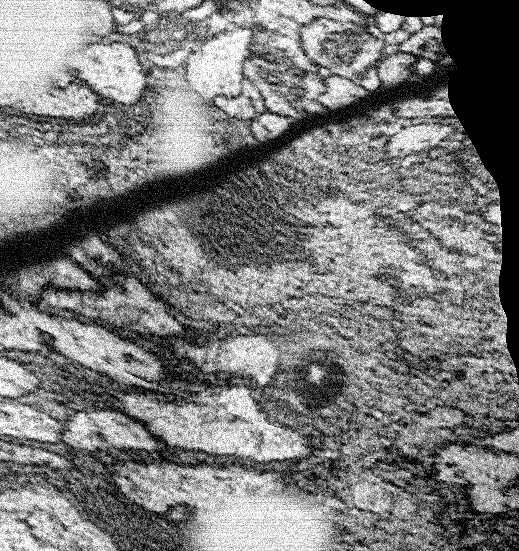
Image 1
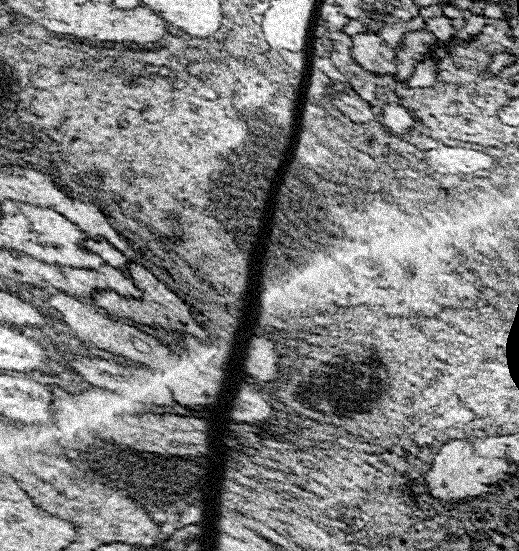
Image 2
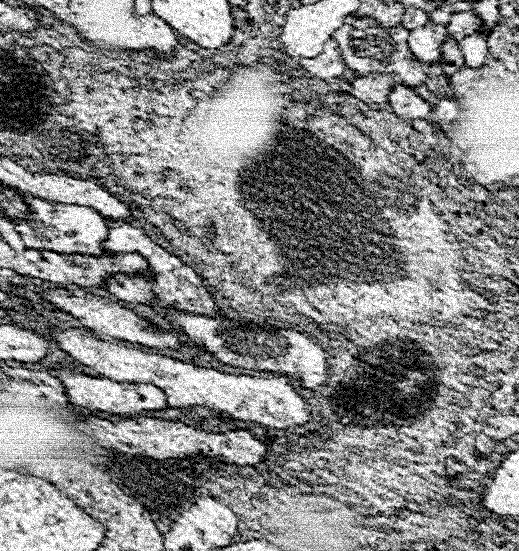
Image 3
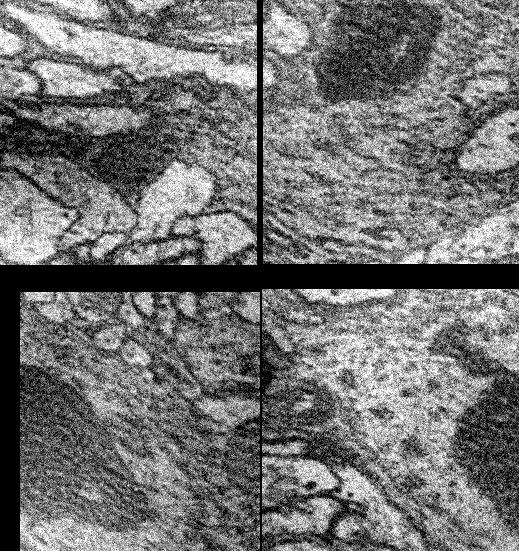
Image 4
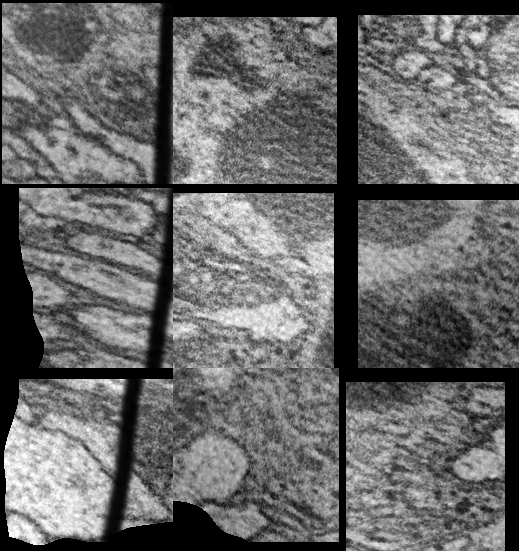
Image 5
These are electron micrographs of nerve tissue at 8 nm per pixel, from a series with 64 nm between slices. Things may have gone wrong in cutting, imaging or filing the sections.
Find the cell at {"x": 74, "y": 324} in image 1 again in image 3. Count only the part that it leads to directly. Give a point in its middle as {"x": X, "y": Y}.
{"x": 96, "y": 314}

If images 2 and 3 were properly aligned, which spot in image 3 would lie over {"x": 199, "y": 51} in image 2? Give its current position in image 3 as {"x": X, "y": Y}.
{"x": 214, "y": 64}

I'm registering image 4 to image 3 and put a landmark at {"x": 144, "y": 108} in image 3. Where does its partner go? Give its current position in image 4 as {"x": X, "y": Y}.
{"x": 375, "y": 365}

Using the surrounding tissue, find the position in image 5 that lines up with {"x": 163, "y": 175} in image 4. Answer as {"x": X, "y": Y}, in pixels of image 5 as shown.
{"x": 192, "y": 450}

